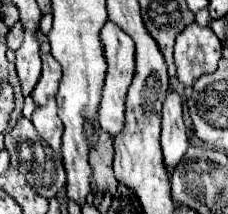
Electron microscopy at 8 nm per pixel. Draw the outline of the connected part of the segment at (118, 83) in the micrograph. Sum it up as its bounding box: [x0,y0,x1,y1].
[98,22,134,136]

